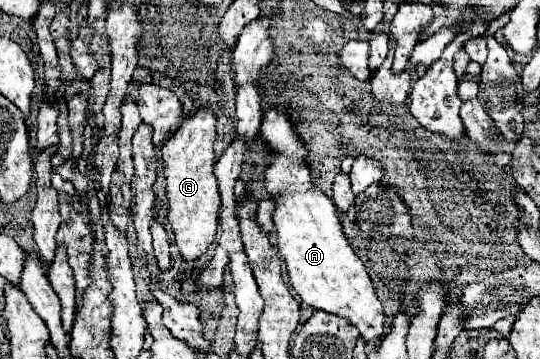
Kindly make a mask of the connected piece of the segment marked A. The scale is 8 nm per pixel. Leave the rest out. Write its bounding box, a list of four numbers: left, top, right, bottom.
[262,107,384,343]

